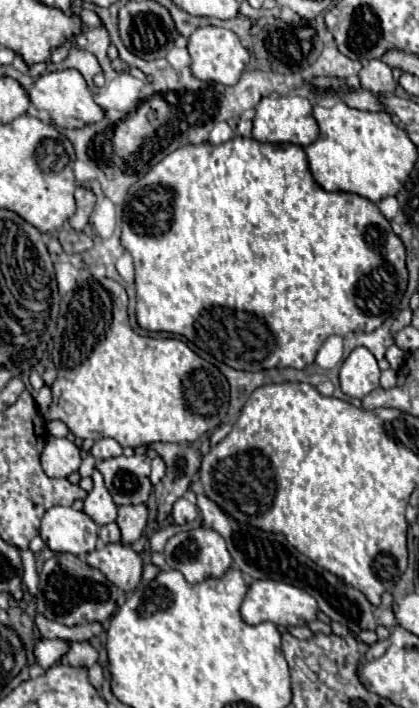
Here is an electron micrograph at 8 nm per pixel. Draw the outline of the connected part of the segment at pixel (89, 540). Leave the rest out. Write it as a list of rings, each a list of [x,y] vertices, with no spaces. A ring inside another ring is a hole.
[[[53,506],[41,522],[41,538],[53,552],[87,554],[97,546],[99,526],[85,514],[65,506]]]

